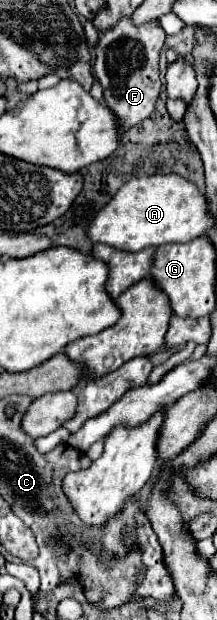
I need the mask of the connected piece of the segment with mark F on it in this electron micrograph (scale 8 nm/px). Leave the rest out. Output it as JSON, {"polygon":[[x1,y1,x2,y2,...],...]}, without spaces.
{"polygon":[[123,18,115,28,107,32,99,32,99,44,95,48,95,76,103,86,105,104,113,112,113,116,119,118,119,132,125,134,135,124,143,122,155,108,159,90,161,90,161,78,159,78,159,52,165,44,165,32,159,28,157,20,147,22,143,26,135,26,131,18]]}

